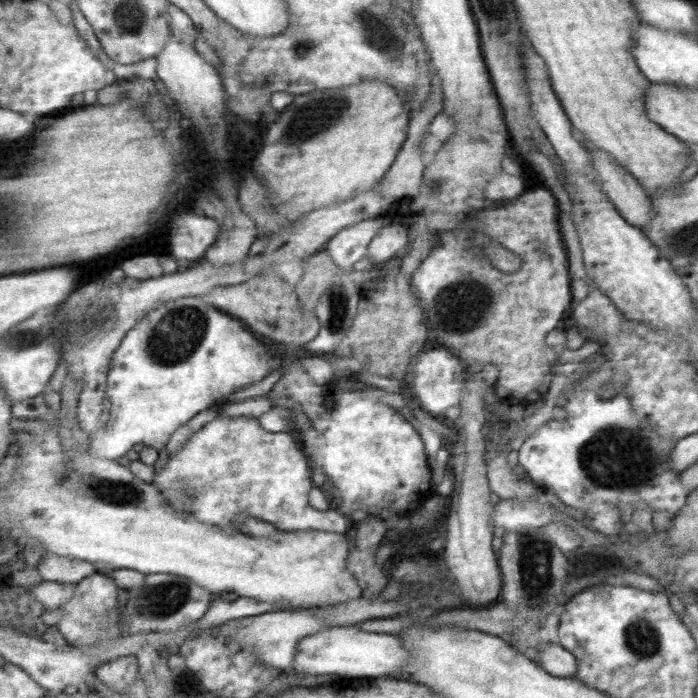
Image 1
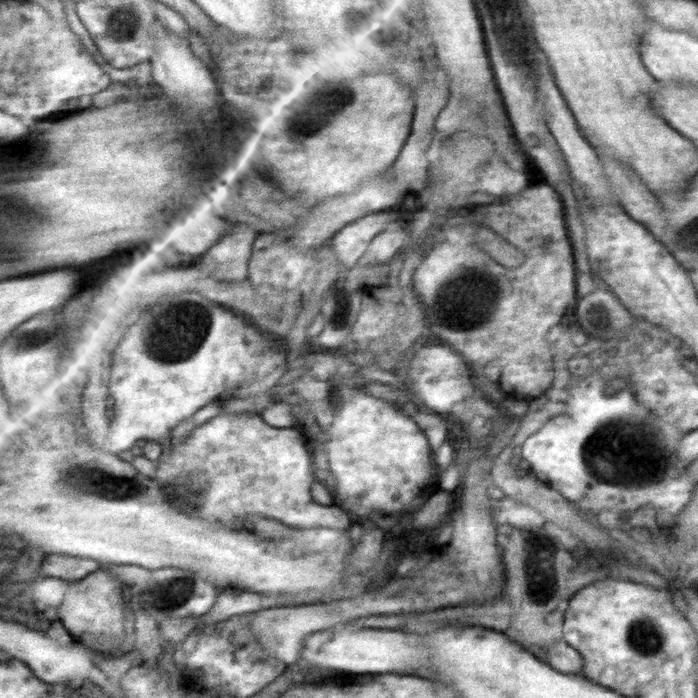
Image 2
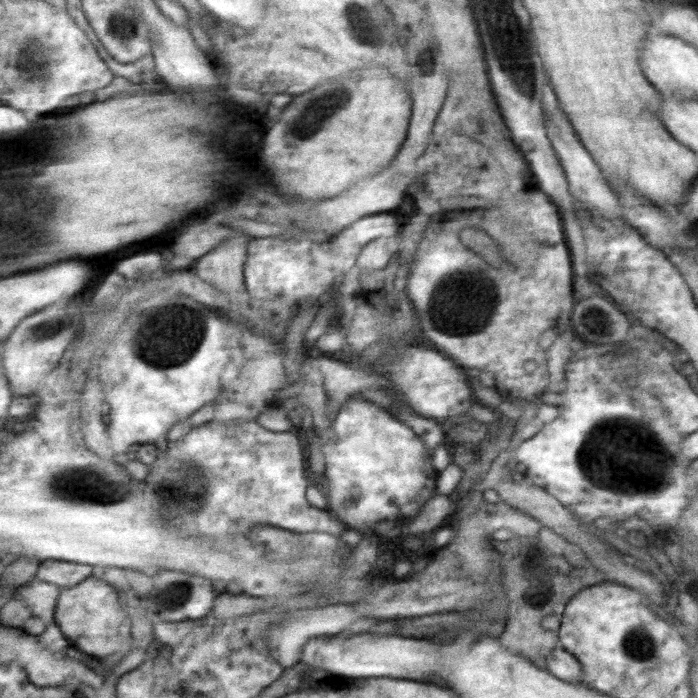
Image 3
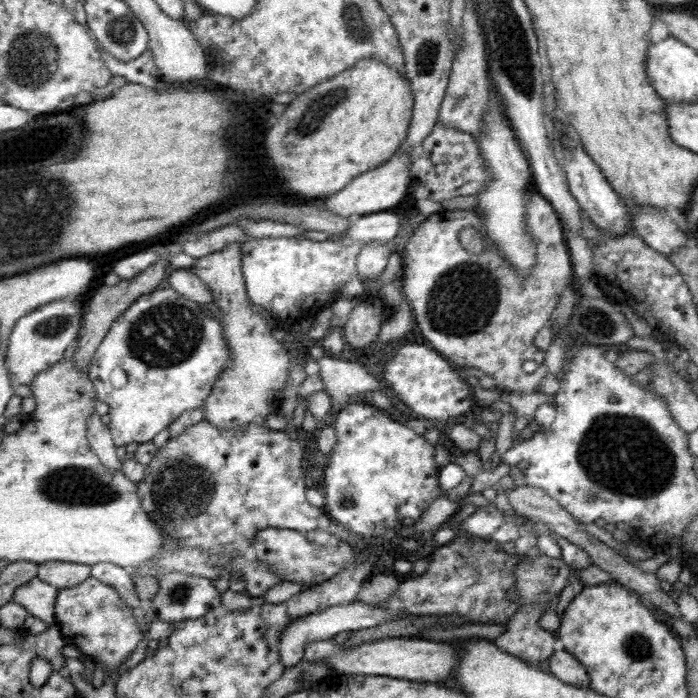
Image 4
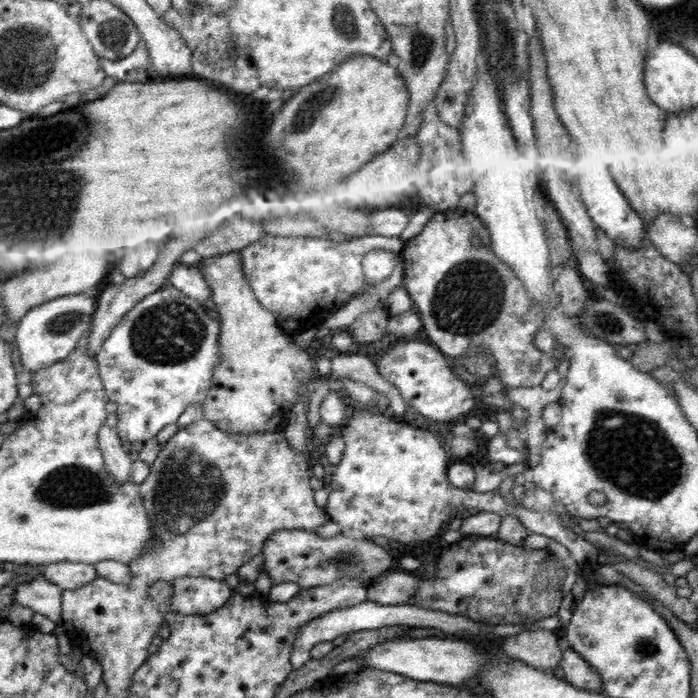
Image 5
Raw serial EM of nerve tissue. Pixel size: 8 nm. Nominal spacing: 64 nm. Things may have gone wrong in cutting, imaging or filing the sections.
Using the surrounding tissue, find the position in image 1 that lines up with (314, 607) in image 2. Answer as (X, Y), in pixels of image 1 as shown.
(310, 611)

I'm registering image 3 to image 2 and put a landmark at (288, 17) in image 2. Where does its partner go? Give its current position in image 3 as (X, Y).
(292, 13)

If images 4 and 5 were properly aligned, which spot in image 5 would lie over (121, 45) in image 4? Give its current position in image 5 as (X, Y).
(114, 46)

